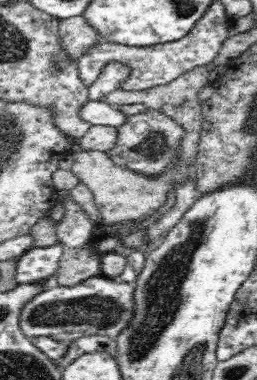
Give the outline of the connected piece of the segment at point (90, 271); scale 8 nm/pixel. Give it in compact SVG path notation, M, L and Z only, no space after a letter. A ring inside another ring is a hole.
M83 247L64 248L56 272L58 286L75 286L93 276L103 276L101 272L102 253L96 249Z

